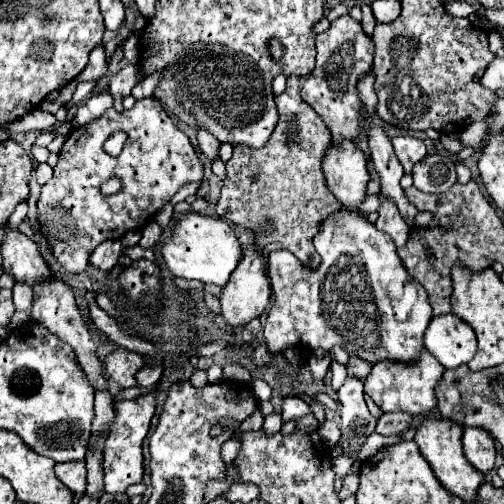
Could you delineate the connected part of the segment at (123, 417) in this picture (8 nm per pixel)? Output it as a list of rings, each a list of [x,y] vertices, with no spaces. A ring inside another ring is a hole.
[[[150,392],[146,396],[140,396],[136,400],[118,400],[114,402],[114,410],[116,410],[116,418],[110,430],[110,436],[106,440],[106,448],[104,448],[104,488],[106,492],[126,492],[126,488],[130,484],[136,484],[142,480],[144,476],[144,464],[142,464],[142,442],[148,434],[150,428],[150,420],[154,416],[154,408],[156,408],[156,392]]]

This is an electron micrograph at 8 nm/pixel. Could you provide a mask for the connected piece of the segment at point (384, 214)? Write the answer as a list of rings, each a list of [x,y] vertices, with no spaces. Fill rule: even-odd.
[[[378,192],[378,196],[380,196],[380,208],[378,208],[380,216],[378,216],[376,228],[390,234],[392,240],[396,242],[396,246],[402,246],[410,236],[410,228],[404,222],[404,218],[400,216],[396,204],[392,204],[392,200],[388,200],[382,192]]]

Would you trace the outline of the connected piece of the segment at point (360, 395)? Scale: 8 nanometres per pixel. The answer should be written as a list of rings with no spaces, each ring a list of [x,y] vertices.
[[[346,378],[346,382],[338,390],[338,398],[342,404],[342,438],[340,446],[344,448],[344,456],[352,456],[354,460],[362,462],[358,458],[358,452],[366,438],[376,428],[376,418],[370,416],[368,406],[364,402],[364,382],[356,378]]]

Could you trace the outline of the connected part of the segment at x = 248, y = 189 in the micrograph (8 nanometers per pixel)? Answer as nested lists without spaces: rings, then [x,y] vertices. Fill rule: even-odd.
[[[298,76],[288,78],[286,90],[276,96],[276,108],[280,120],[262,148],[248,148],[244,144],[234,146],[234,156],[226,164],[228,174],[222,184],[216,212],[222,220],[242,224],[250,232],[258,234],[256,244],[266,246],[270,242],[280,242],[304,266],[316,268],[320,264],[320,256],[314,250],[312,238],[316,236],[320,222],[340,210],[340,202],[328,190],[320,166],[330,142],[330,130],[300,98]],[[252,178],[256,180],[252,182]],[[266,222],[274,224],[272,234],[262,234],[262,226]]]

